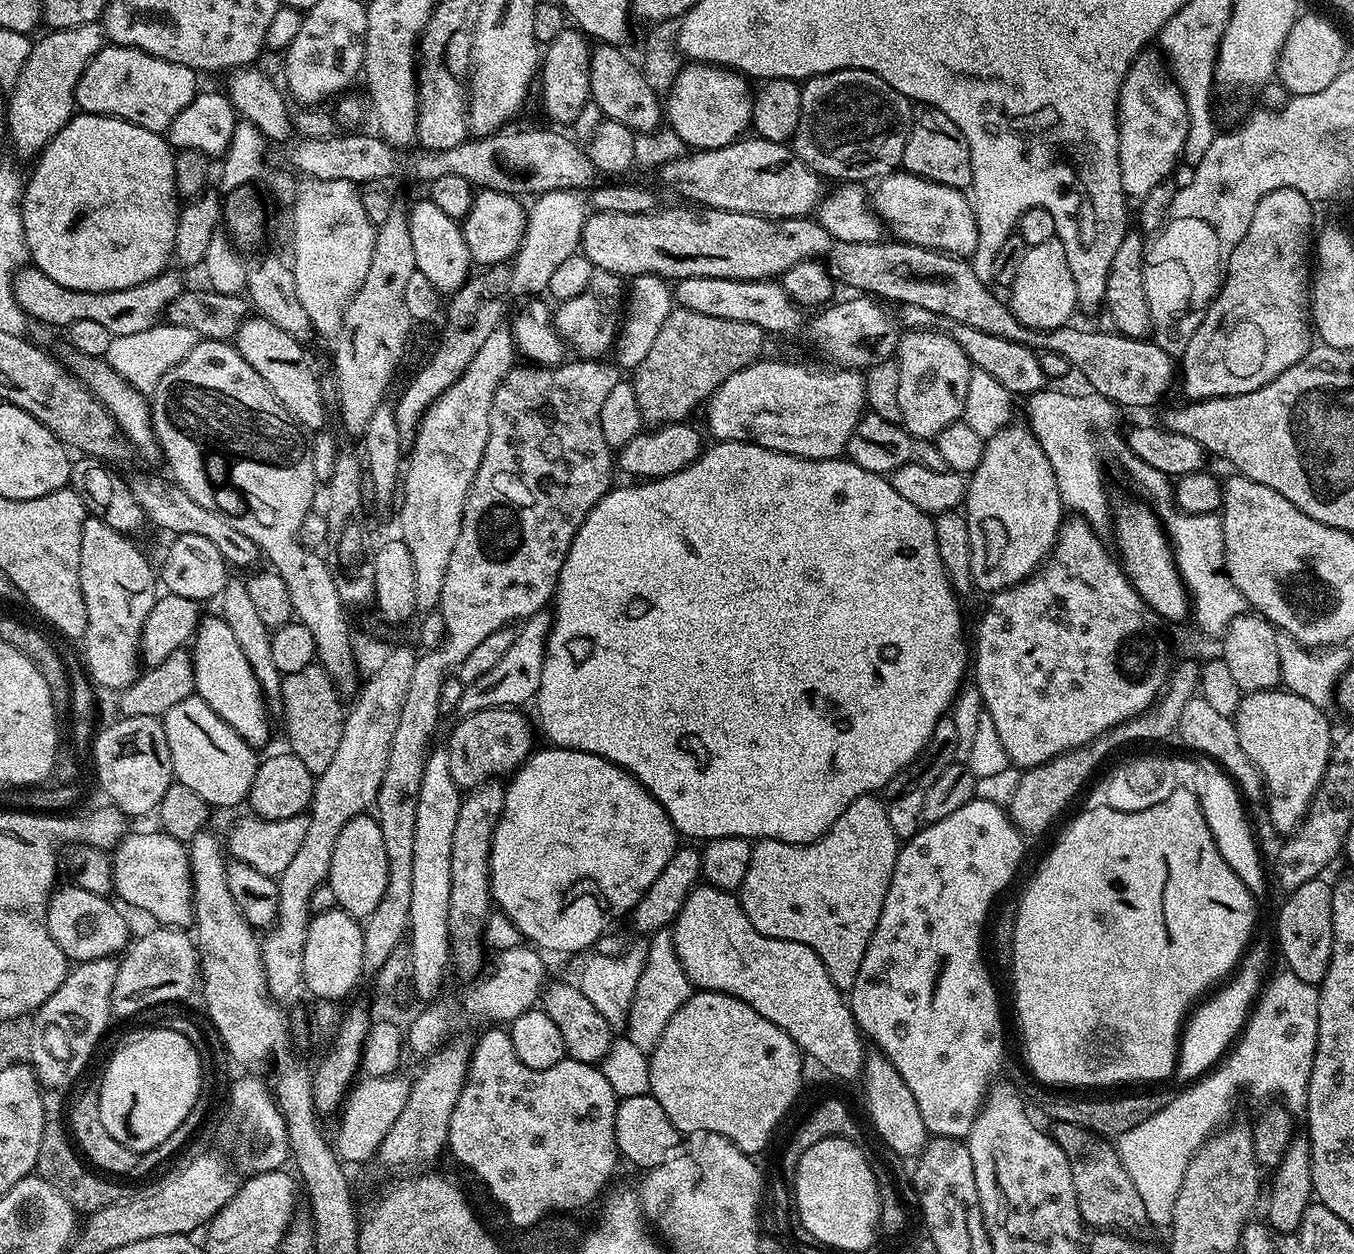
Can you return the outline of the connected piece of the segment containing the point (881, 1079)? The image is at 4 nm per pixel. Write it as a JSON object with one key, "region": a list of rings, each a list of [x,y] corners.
{"region":[[[868,1054],[864,1058],[863,1084],[864,1096],[868,1099],[868,1116],[872,1119],[881,1142],[900,1156],[919,1157],[930,1139],[930,1133],[922,1122],[922,1113],[918,1110],[918,1102],[914,1102],[914,1094],[910,1094],[906,1082],[902,1082],[902,1074],[894,1070],[886,1057]]]}

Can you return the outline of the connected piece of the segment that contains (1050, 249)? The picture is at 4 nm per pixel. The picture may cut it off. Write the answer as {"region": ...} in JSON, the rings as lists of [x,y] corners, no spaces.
{"region":[[[1058,239],[1038,242],[1025,247],[1024,257],[1018,266],[1018,278],[1010,285],[1010,307],[1018,320],[1036,331],[1049,332],[1063,328],[1075,312],[1078,312],[1074,274],[1070,274],[1070,262],[1066,262],[1066,250]]]}

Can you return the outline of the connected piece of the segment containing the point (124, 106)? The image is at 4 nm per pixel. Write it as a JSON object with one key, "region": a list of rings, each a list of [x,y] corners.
{"region":[[[105,46],[88,63],[80,76],[76,87],[76,106],[81,113],[122,118],[151,132],[164,134],[174,122],[174,118],[178,118],[178,114],[182,114],[182,110],[186,110],[186,106],[190,106],[190,102],[198,94],[196,79],[198,79],[196,69],[187,68],[178,62],[166,62],[162,58],[146,54],[141,48]]]}

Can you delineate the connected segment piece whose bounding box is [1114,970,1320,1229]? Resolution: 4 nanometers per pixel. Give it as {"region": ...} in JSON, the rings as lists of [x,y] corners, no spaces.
{"region":[[[1281,970],[1276,977],[1263,985],[1262,991],[1242,1029],[1242,1035],[1235,1041],[1234,1047],[1223,1057],[1222,1063],[1213,1068],[1203,1078],[1195,1081],[1185,1092],[1176,1092],[1172,1101],[1158,1114],[1146,1118],[1146,1122],[1138,1122],[1134,1130],[1126,1130],[1114,1144],[1122,1166],[1125,1167],[1134,1187],[1145,1203],[1149,1225],[1154,1229],[1167,1229],[1172,1223],[1174,1202],[1178,1198],[1178,1190],[1182,1190],[1182,1178],[1186,1178],[1186,1166],[1190,1166],[1190,1158],[1202,1147],[1209,1136],[1220,1131],[1229,1123],[1228,1115],[1232,1112],[1232,1103],[1236,1100],[1240,1088],[1248,1088],[1248,1092],[1256,1100],[1268,1100],[1271,1096],[1280,1096],[1279,1103],[1293,1114],[1303,1113],[1308,1103],[1308,1087],[1310,1074],[1314,1066],[1316,1039],[1318,1038],[1318,1002],[1320,994],[1315,984],[1302,982],[1298,974]]]}

